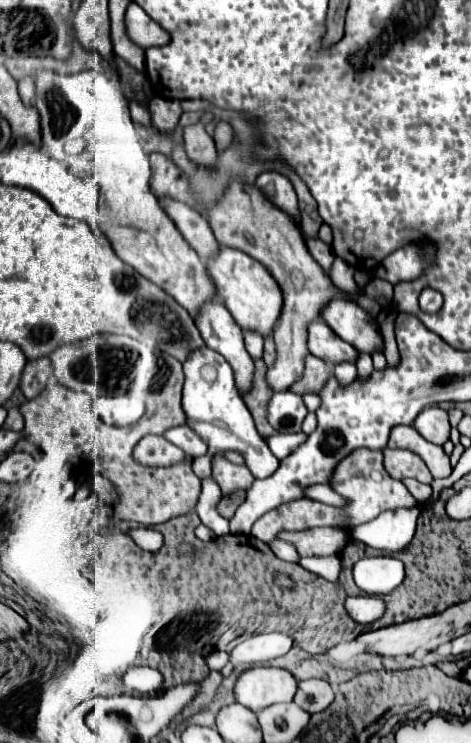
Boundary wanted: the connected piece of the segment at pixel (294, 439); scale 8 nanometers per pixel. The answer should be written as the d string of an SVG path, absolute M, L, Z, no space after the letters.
M294 433L294 435L272 435L268 439L268 447L270 451L278 457L284 459L288 453L292 453L292 449L296 449L296 445L300 445L300 441L304 441L304 433Z

